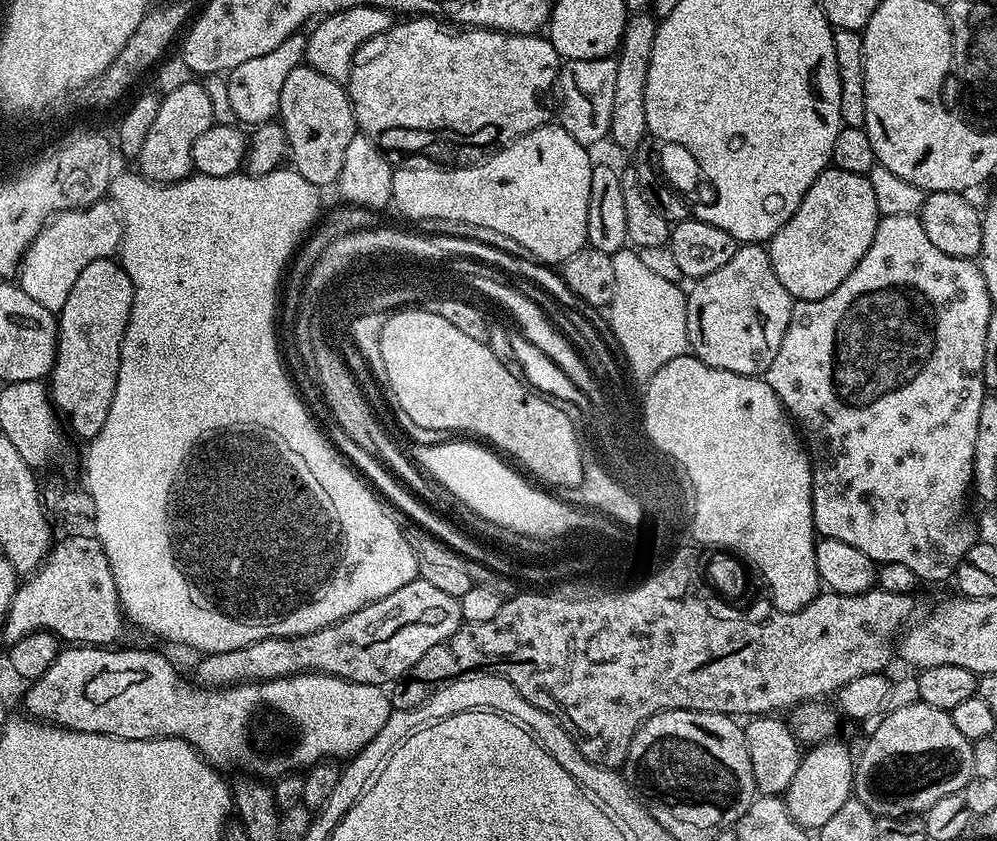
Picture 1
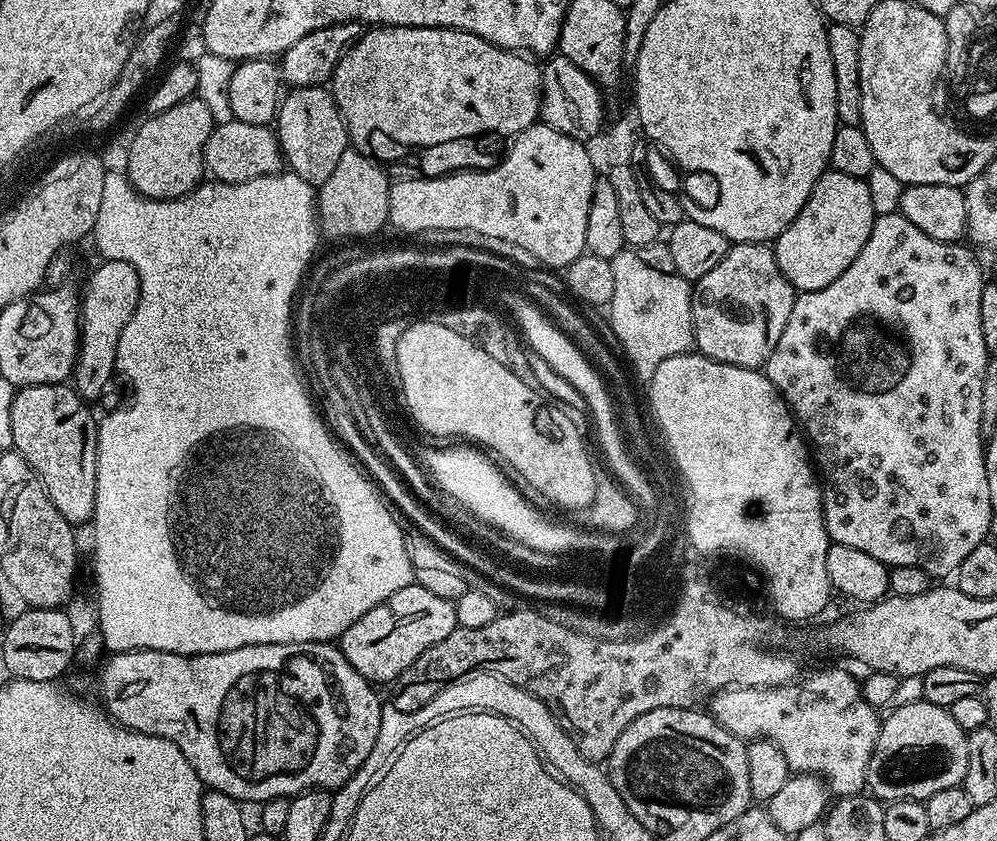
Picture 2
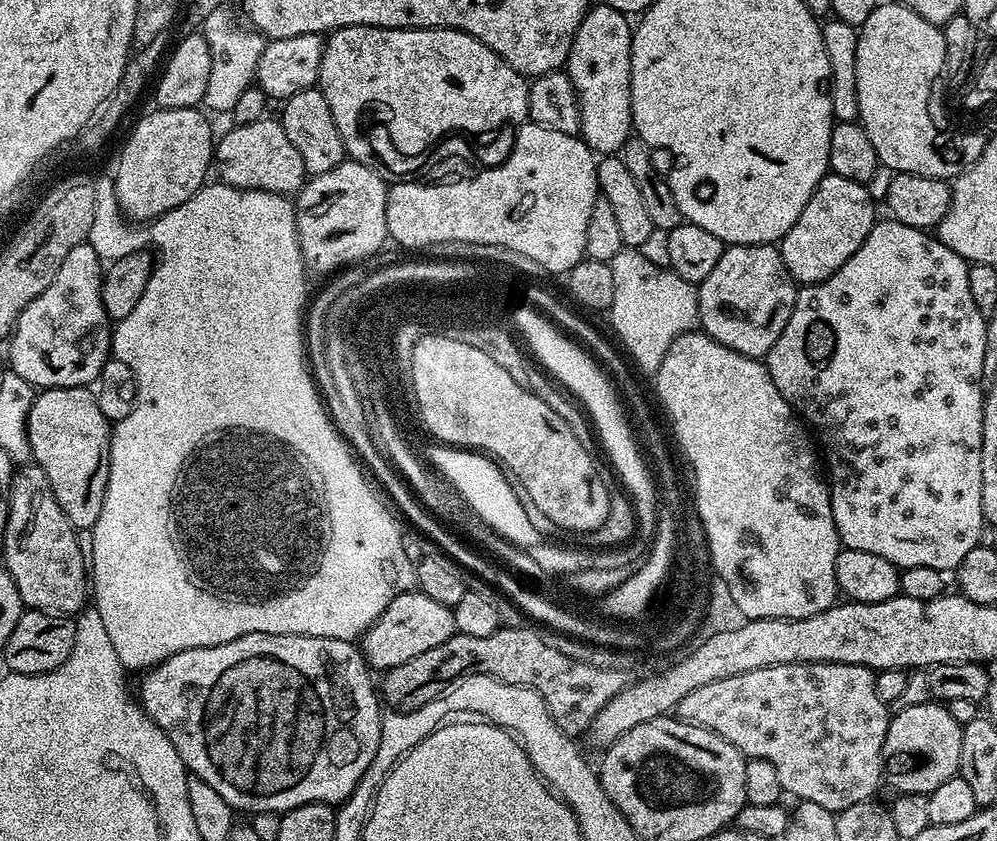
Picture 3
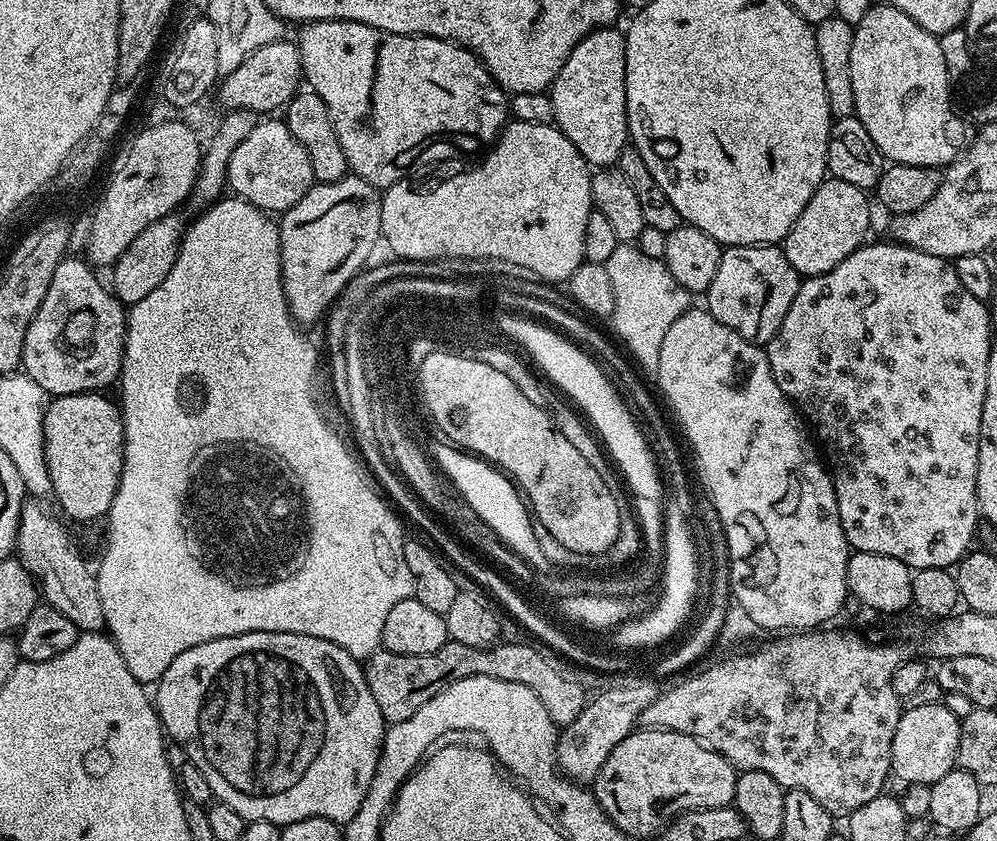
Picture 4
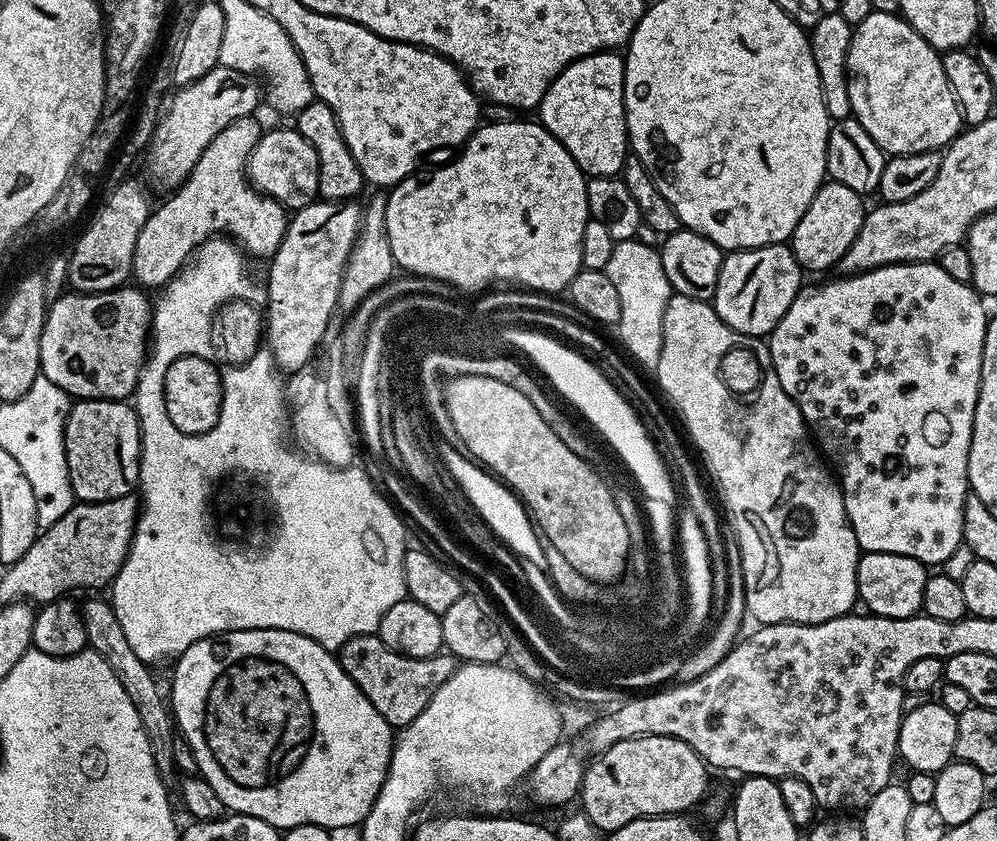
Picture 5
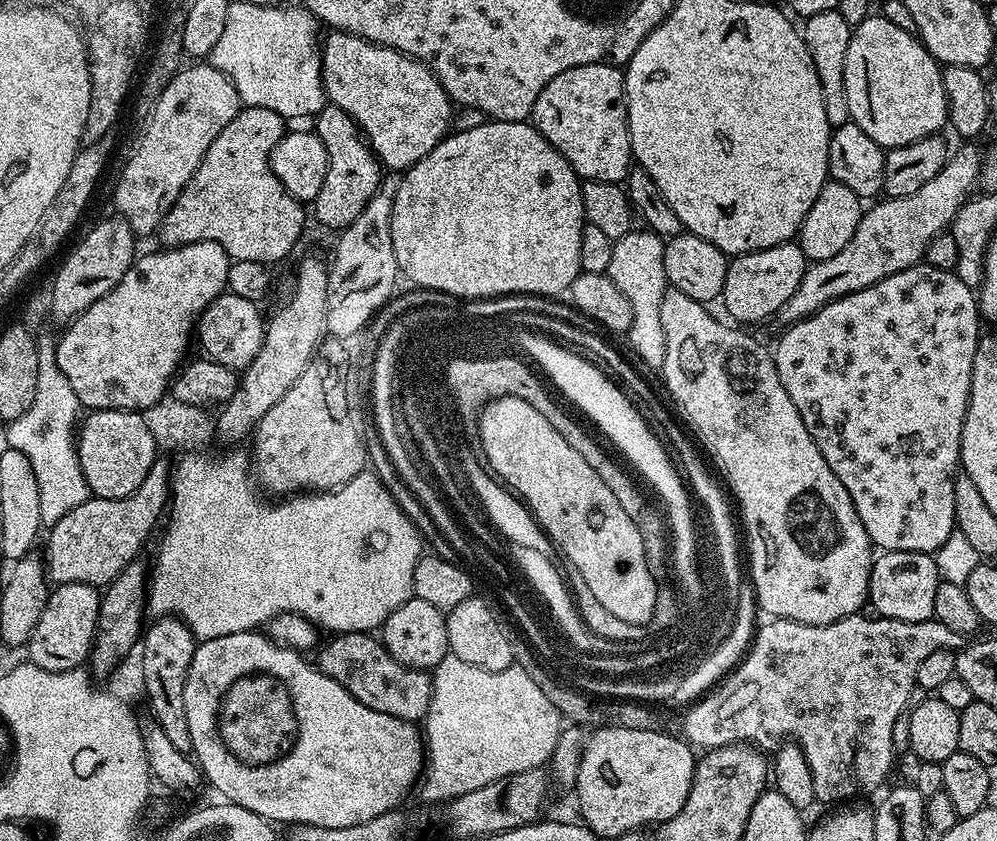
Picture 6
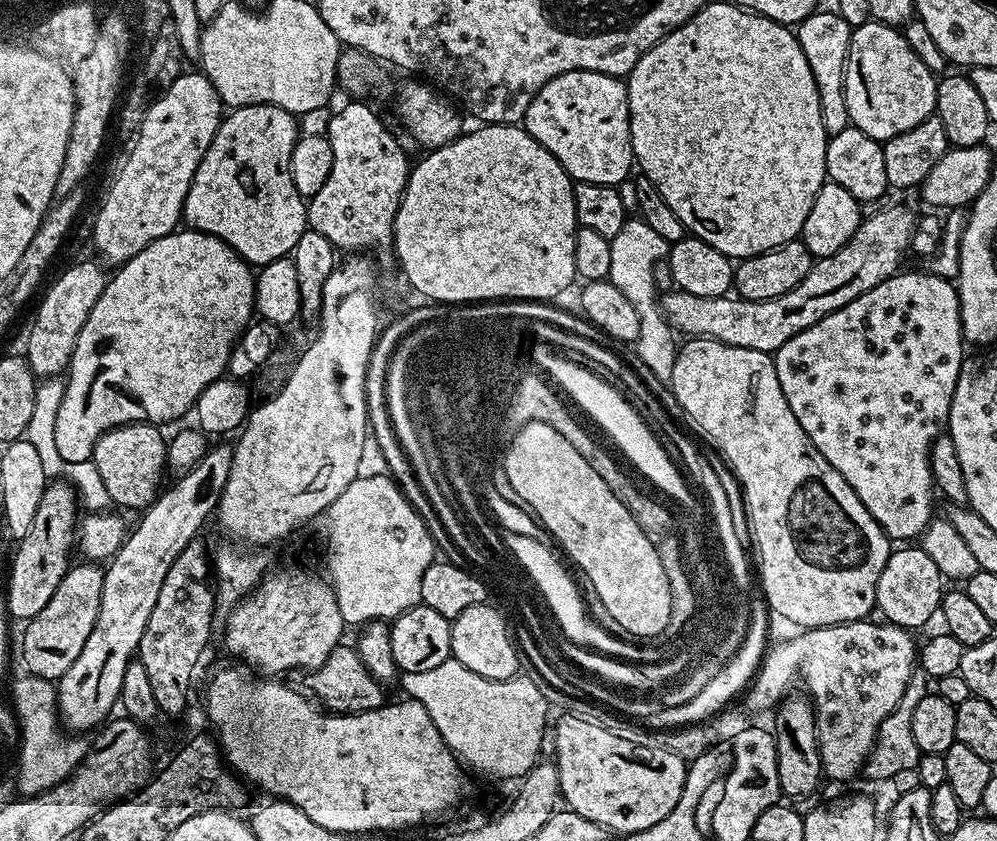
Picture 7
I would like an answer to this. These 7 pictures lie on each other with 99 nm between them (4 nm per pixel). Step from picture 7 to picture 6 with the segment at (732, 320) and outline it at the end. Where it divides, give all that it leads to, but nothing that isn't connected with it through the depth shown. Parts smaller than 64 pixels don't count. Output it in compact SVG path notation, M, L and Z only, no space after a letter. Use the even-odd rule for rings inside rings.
M972 142L965 144L968 144L965 148L960 148L957 152L955 149L951 153L948 163L942 166L942 170L938 174L934 174L934 178L930 178L930 182L926 182L926 186L922 186L916 193L905 196L889 196L876 202L881 202L881 204L874 205L869 212L867 209L861 215L858 230L854 230L854 238L850 238L850 242L846 242L846 246L842 246L842 250L838 250L838 254L825 260L811 261L805 267L804 277L798 290L794 290L794 294L790 294L790 298L786 298L786 306L780 308L778 320L781 320L781 325L797 324L799 320L814 315L818 310L822 310L822 306L826 306L846 294L866 290L866 286L874 286L878 282L882 282L882 278L890 278L890 274L898 274L902 270L913 268L914 265L921 263L925 259L925 252L932 239L951 225L961 204L969 199L970 193L973 191L971 188L975 189L980 179L981 149L976 149L972 145L975 143Z

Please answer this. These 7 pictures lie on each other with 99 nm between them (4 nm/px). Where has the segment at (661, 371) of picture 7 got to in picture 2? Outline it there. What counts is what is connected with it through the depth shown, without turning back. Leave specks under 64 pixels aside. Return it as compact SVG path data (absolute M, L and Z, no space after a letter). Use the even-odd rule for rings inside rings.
M635 250L614 254L614 298L606 305L612 332L620 343L626 359L632 363L635 375L649 376L666 362L666 358L693 351L694 322L692 321L693 285L675 272L662 274L638 258Z

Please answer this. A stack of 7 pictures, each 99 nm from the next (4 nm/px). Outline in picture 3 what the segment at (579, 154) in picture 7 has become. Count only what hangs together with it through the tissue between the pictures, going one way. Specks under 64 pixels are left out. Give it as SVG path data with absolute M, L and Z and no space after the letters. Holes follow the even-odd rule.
M603 2L589 7L587 14L582 18L582 22L578 26L578 30L572 39L572 49L568 55L568 63L566 65L566 73L573 84L573 89L576 92L577 102L580 108L580 127L579 135L582 137L585 144L592 149L596 154L616 154L623 148L624 143L628 140L629 136L633 135L634 129L632 126L632 30L633 25L628 24L629 17L623 12L614 10L610 6L606 6Z

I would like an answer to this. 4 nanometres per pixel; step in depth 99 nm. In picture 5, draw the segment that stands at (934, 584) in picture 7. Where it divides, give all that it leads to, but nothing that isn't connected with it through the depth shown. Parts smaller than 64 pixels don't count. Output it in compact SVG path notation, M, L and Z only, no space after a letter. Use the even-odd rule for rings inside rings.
M865 552L858 562L859 603L865 604L867 611L873 616L894 618L898 622L917 615L922 609L922 590L926 590L929 569L918 558L906 558L906 554L882 554L881 552Z

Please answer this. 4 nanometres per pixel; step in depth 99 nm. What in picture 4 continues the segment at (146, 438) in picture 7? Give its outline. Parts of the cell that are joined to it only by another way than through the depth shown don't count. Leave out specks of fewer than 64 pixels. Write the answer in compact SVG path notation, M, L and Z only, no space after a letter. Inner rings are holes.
M103 391L99 392L79 392L78 394L66 394L55 397L45 410L44 422L44 448L45 462L48 467L50 482L52 483L51 495L60 503L60 508L72 520L96 520L107 517L110 506L114 502L114 494L118 494L118 486L122 478L124 469L124 418L121 409L115 399L107 400Z

